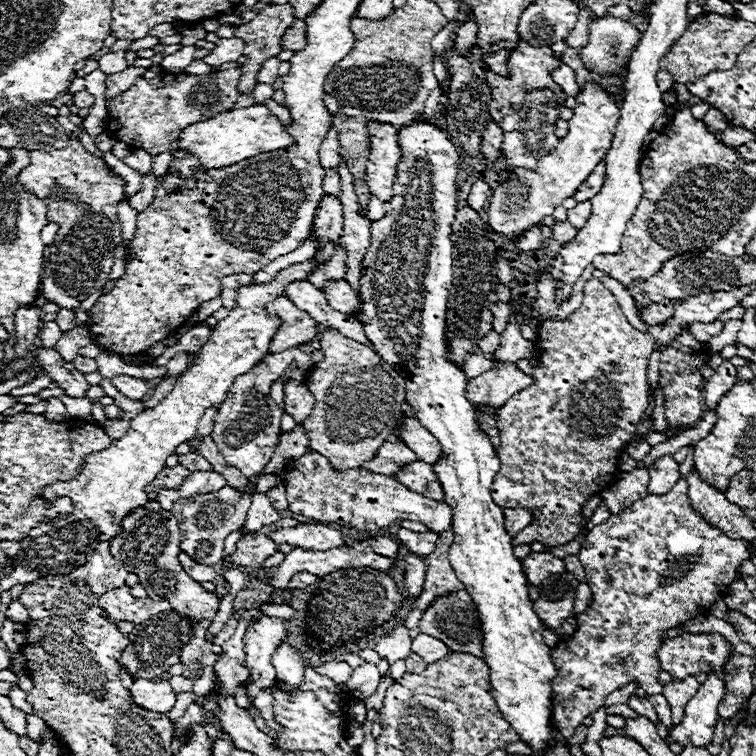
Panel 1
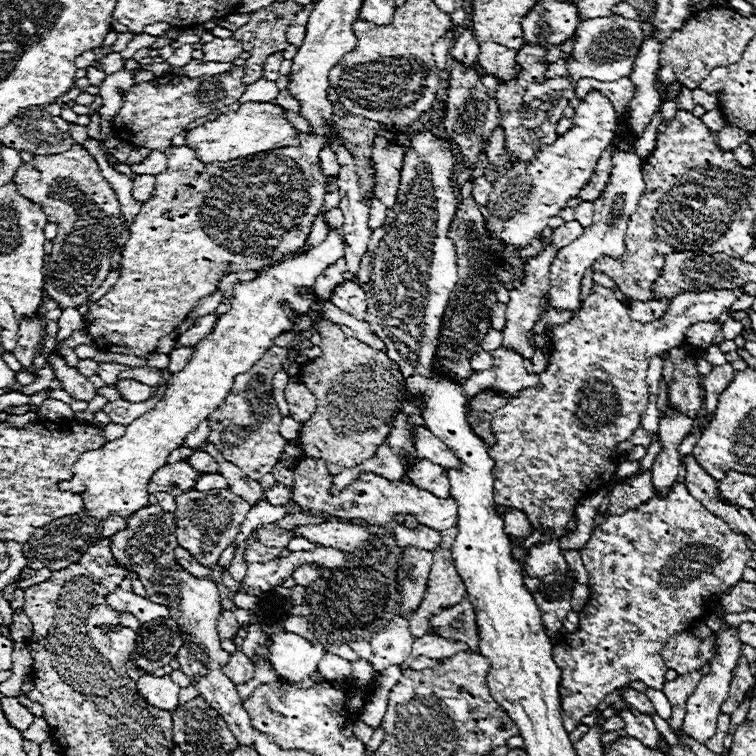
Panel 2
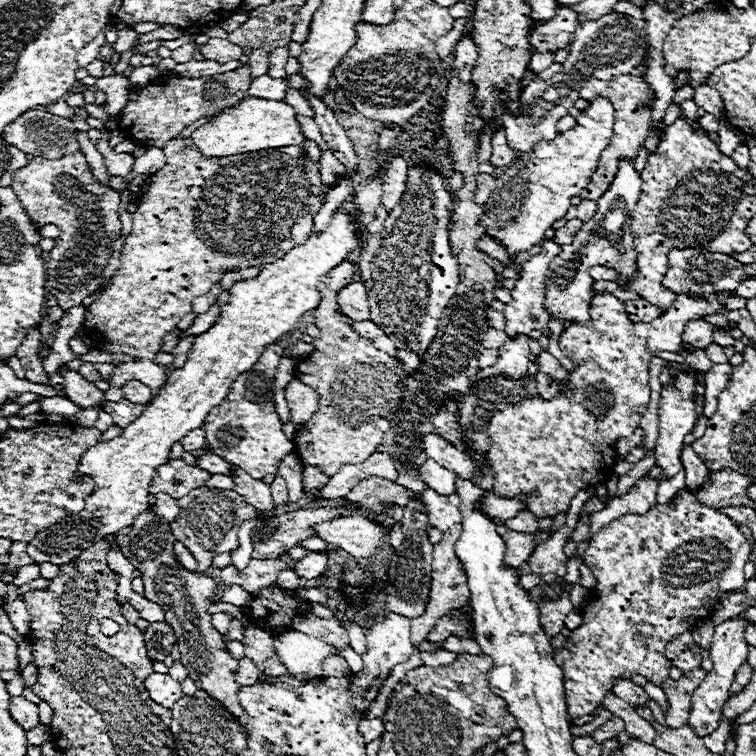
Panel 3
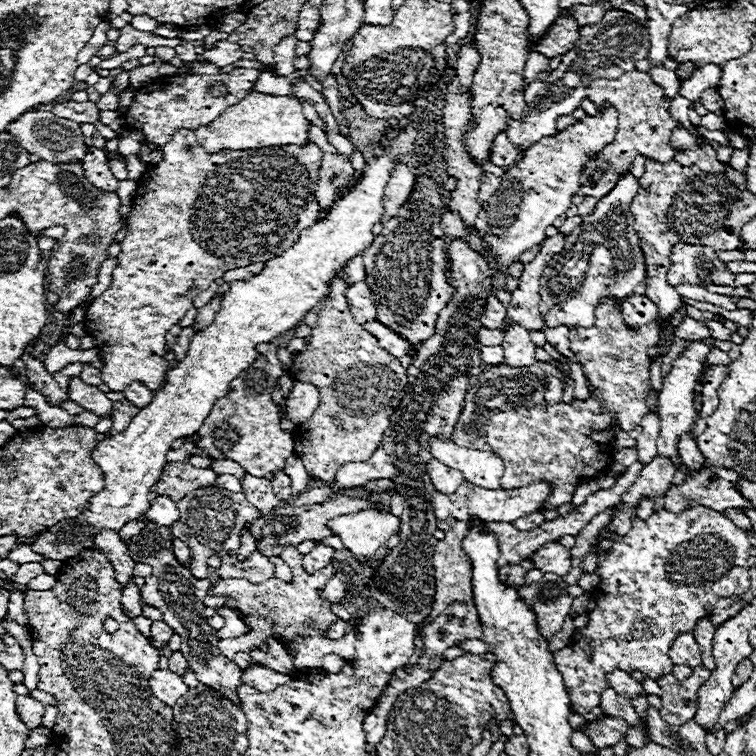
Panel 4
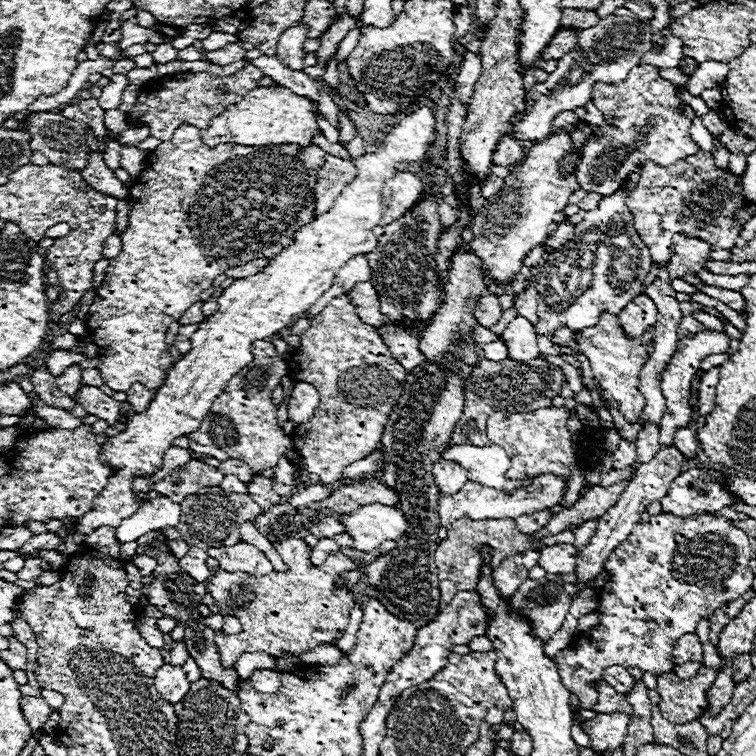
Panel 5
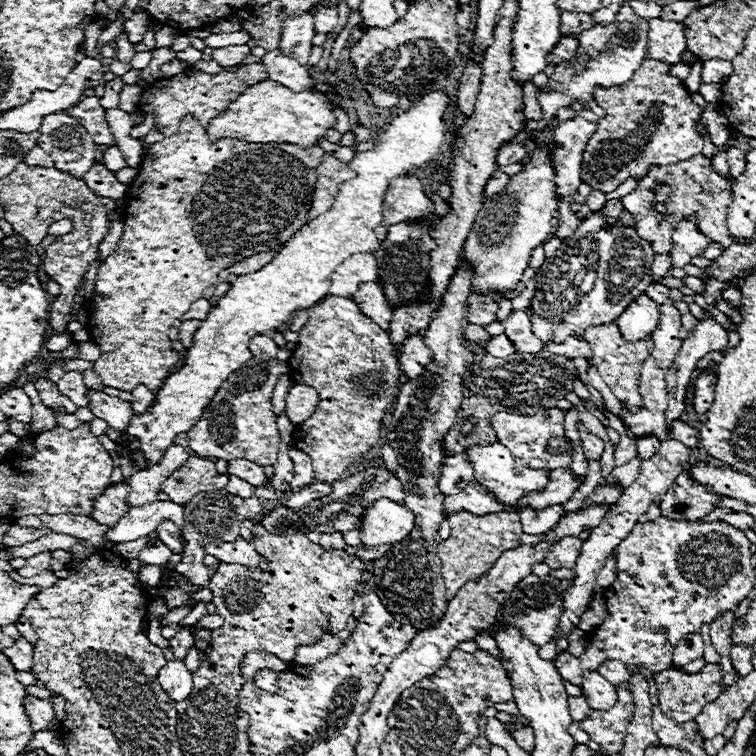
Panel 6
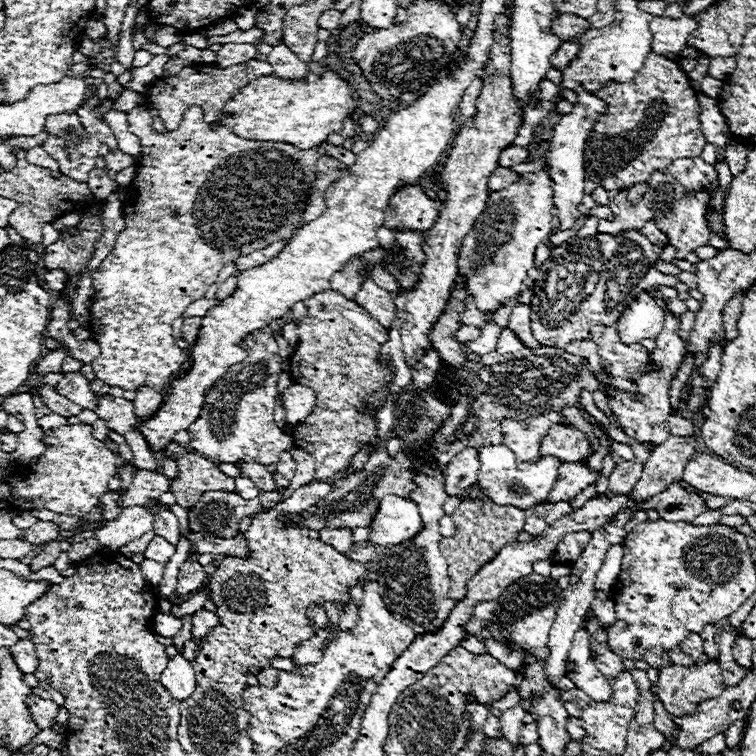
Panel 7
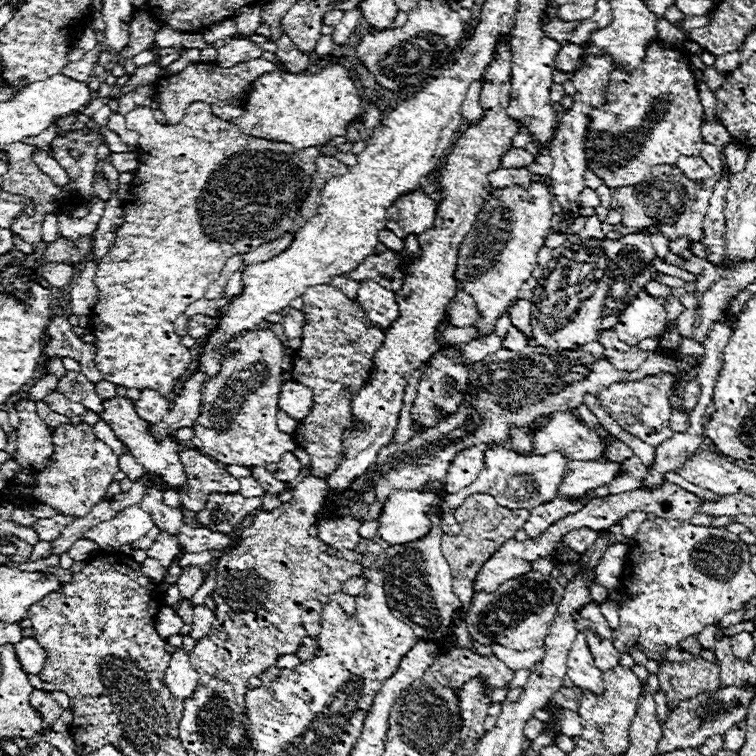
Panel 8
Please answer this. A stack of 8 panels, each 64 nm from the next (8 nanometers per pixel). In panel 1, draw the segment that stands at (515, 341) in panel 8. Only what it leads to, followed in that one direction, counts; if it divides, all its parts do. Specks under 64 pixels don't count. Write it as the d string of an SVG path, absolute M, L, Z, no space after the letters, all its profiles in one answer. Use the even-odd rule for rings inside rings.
M470 354L464 360L464 372L468 378L474 378L474 376L490 370L490 366L492 366L492 362L484 354Z

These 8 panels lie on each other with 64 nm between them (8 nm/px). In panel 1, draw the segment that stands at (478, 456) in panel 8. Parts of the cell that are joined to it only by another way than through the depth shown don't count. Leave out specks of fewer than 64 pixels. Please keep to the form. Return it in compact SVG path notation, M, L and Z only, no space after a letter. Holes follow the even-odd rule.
M416 460L404 466L396 480L414 492L422 492L424 496L430 496L434 500L444 500L444 490L432 464Z

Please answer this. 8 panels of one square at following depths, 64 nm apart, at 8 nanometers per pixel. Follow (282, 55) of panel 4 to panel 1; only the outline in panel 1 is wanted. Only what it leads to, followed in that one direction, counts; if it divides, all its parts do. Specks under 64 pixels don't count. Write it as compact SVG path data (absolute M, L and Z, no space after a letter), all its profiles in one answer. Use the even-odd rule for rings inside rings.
M276 56L270 58L270 60L266 60L266 64L262 64L262 68L258 72L258 82L272 84L278 78L278 66L280 66L280 60Z

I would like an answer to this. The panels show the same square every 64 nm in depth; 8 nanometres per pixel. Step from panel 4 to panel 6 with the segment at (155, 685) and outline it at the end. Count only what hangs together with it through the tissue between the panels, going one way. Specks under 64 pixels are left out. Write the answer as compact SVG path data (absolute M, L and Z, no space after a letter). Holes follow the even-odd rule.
M168 660L166 666L158 672L158 684L166 688L174 702L180 702L186 700L192 692L192 674L182 660Z

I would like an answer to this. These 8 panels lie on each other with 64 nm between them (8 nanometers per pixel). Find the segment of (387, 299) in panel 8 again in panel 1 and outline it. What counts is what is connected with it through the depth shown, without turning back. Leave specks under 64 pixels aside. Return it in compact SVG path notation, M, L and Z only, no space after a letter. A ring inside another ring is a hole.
M346 280L326 284L324 296L326 296L328 304L338 312L362 314L362 296Z

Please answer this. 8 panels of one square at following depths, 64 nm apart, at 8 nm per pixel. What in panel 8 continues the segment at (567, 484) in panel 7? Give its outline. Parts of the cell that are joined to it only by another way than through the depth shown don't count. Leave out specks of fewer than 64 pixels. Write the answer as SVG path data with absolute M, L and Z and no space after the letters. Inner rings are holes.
M572 460L566 466L566 480L560 484L558 492L566 496L580 496L598 486L608 486L620 472L622 462L610 460Z

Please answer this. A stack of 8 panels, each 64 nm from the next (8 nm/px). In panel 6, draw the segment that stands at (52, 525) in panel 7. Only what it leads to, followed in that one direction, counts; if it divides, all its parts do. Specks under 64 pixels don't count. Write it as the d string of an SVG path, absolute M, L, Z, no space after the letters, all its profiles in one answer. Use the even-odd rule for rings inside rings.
M12 526L2 542L8 544L8 546L22 546L22 544L34 542L34 540L46 536L46 534L50 534L50 528L46 528L46 526L42 526L42 528L20 528L20 526Z

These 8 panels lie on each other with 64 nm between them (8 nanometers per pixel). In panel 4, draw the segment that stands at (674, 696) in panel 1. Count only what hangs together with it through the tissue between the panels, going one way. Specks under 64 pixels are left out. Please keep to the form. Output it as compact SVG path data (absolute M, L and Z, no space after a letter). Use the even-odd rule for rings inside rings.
M698 666L686 680L676 680L672 674L658 678L658 686L662 688L660 716L670 726L682 726L694 720L698 710L698 690L710 680L710 676L712 672L708 668Z

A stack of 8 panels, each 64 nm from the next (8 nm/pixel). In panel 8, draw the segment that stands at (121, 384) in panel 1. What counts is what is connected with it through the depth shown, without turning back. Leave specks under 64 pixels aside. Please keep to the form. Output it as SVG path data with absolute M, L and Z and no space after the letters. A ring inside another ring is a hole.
M142 392L142 396L134 402L134 406L138 416L142 416L142 420L156 424L172 408L172 402L164 396L158 396L158 392Z

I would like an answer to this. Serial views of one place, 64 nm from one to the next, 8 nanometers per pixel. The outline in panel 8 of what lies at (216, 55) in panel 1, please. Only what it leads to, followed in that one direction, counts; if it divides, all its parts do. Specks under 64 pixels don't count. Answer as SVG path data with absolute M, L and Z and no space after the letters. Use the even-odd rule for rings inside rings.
M228 40L226 46L218 48L218 58L216 58L216 64L222 66L222 68L230 68L238 62L246 62L246 60L252 60L252 58L260 58L264 54L264 50L250 42L250 40Z

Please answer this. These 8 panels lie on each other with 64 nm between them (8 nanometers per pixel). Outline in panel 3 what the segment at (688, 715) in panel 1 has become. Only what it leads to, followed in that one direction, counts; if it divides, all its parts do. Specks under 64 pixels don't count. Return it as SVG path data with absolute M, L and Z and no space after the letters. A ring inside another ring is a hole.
M730 618L730 620L716 626L716 632L714 632L714 638L712 638L712 644L710 644L710 658L714 662L714 670L708 672L706 680L692 694L692 712L690 712L688 724L694 726L698 736L712 734L720 724L722 706L730 698L730 684L734 680L734 674L746 662L748 644L744 640L744 630L746 630L748 624L752 624L752 622L746 620L746 618Z

